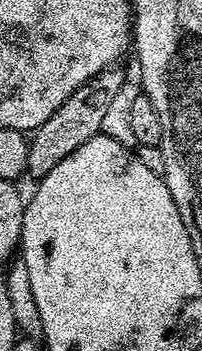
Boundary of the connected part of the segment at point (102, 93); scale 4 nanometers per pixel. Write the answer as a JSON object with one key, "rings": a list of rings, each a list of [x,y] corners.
{"rings":[[[119,66],[107,68],[95,75],[85,86],[73,90],[73,94],[69,94],[69,98],[65,98],[65,102],[61,102],[61,106],[57,106],[57,110],[53,110],[49,118],[45,118],[42,126],[30,133],[27,146],[27,172],[30,175],[41,178],[49,174],[49,170],[53,170],[53,166],[57,166],[61,158],[69,158],[69,154],[73,154],[77,146],[85,146],[89,138],[103,132],[105,114],[109,114],[109,106],[113,106],[113,98],[125,82],[121,69]]]}

